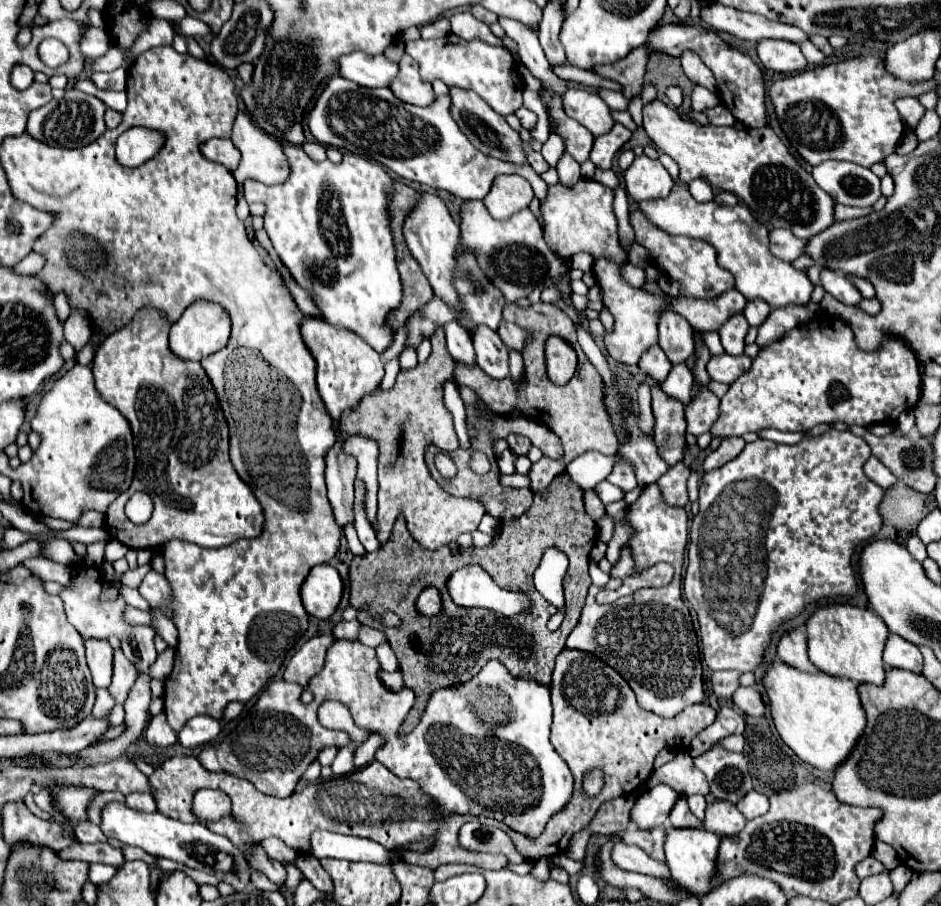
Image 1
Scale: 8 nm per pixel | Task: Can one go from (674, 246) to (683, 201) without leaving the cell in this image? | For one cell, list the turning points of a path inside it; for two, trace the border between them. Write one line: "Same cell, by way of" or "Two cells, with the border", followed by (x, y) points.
Two cells, with the border (651, 223), (652, 225), (655, 225), (655, 228), (662, 229), (662, 231), (668, 233), (668, 235), (684, 236), (687, 238), (699, 239), (704, 241)

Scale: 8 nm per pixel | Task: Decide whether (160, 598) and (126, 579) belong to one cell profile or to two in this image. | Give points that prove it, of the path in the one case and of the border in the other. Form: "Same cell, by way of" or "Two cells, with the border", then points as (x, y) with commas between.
Two cells, with the border (137, 589), (138, 587), (140, 587), (142, 579), (144, 579), (144, 577), (146, 577), (146, 575), (152, 569)

